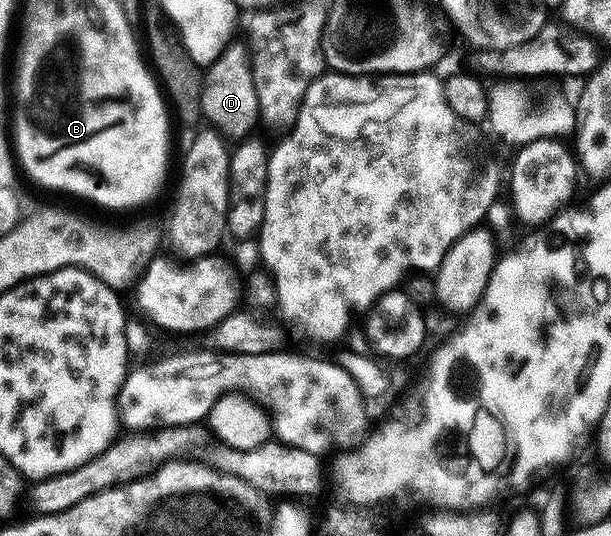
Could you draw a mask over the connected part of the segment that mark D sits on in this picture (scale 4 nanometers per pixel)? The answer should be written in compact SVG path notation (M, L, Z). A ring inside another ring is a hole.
M229 45L218 60L207 67L204 74L204 87L200 93L200 112L211 129L219 132L225 139L243 140L253 133L260 122L260 105L254 92L254 80L247 49Z

